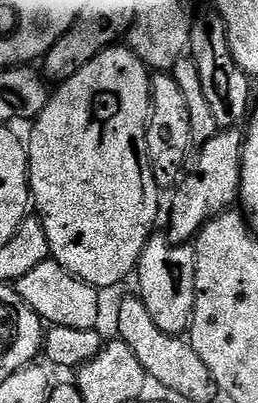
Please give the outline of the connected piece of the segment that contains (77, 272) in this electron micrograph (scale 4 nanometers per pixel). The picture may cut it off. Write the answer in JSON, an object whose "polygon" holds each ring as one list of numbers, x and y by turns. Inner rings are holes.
{"polygon":[[115,45,104,53,100,53,84,69,77,71,71,79,65,80,57,92,51,94,46,107,33,120,30,131,30,143,28,139,28,162,30,165,30,197,36,217,42,223,44,233,48,237,50,254,53,262,58,263,70,275,74,275,80,281,84,281,89,287,103,289,102,287,114,287,122,283,126,278,135,274,138,259,144,253,146,242,155,234,154,222,158,219,158,195,160,189,154,180,154,174,149,162,144,158,146,149,146,126,150,124,150,84,152,72,143,63,142,59,131,51,129,46]]}

